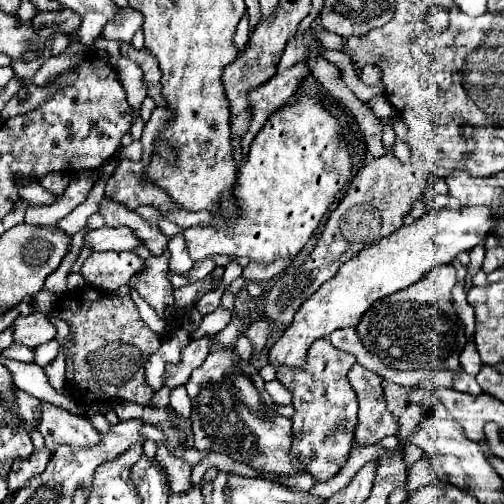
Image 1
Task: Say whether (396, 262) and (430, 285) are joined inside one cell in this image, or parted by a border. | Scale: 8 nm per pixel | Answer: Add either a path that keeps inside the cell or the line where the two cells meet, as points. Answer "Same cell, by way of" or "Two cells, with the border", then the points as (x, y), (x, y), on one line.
Two cells, with the border (356, 328), (362, 315), (376, 301), (421, 281), (429, 270), (438, 265), (456, 263)

